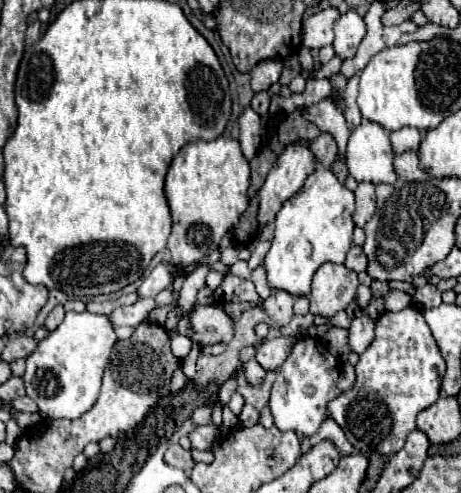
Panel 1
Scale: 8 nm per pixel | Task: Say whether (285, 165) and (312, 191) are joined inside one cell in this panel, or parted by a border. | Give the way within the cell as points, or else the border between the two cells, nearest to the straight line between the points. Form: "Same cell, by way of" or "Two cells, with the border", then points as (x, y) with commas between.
Two cells, with the border (278, 213), (284, 206), (284, 203), (304, 186), (304, 181), (308, 178), (308, 175), (315, 171), (317, 166)

